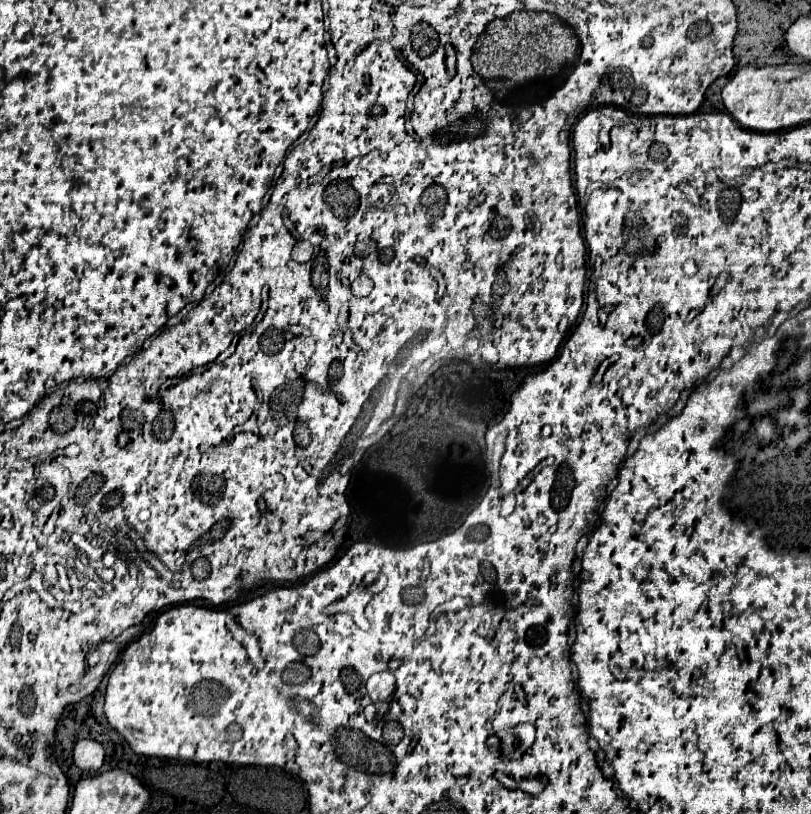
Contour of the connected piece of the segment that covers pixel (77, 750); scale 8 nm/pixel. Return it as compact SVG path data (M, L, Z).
M92 738L80 740L74 746L74 764L82 772L98 772L100 766L104 764L104 756L106 756L106 752L104 752L102 744Z

